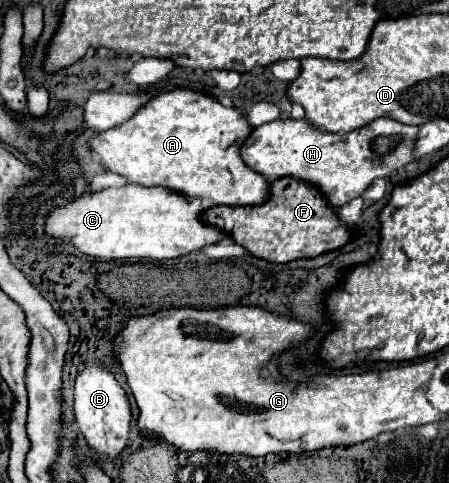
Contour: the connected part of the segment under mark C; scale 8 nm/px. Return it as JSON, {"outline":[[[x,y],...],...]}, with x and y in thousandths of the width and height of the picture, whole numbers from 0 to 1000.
{"outline":[[[283,381],[220,398],[189,398],[136,427],[122,427],[100,451],[100,489],[149,497],[176,522],[229,538],[376,538],[439,522],[443,513],[501,493],[492,476],[443,460],[443,443],[452,435],[457,427],[443,410],[412,410],[394,398],[376,398],[372,389]]]}

